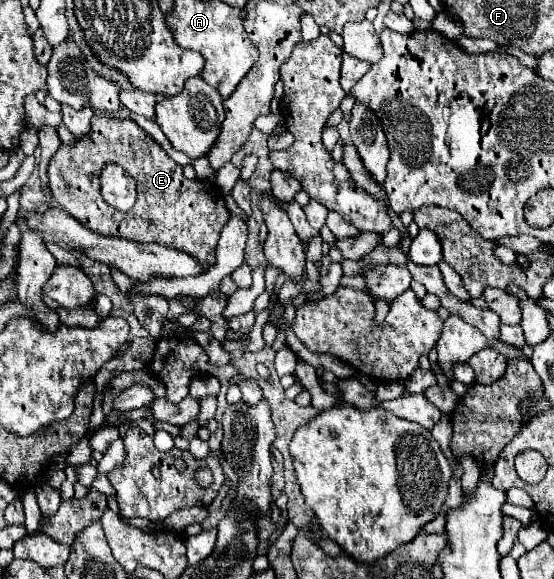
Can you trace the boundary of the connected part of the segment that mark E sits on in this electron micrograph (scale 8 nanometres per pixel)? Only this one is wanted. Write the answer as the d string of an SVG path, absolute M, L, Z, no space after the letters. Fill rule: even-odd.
M94 112L92 130L74 144L62 144L48 164L50 190L54 200L86 228L104 236L124 236L134 242L158 242L184 250L202 264L216 262L220 230L230 218L218 186L188 180L164 148L130 118L114 118L108 112ZM108 162L122 164L138 184L138 200L132 210L120 212L100 198L98 178Z

